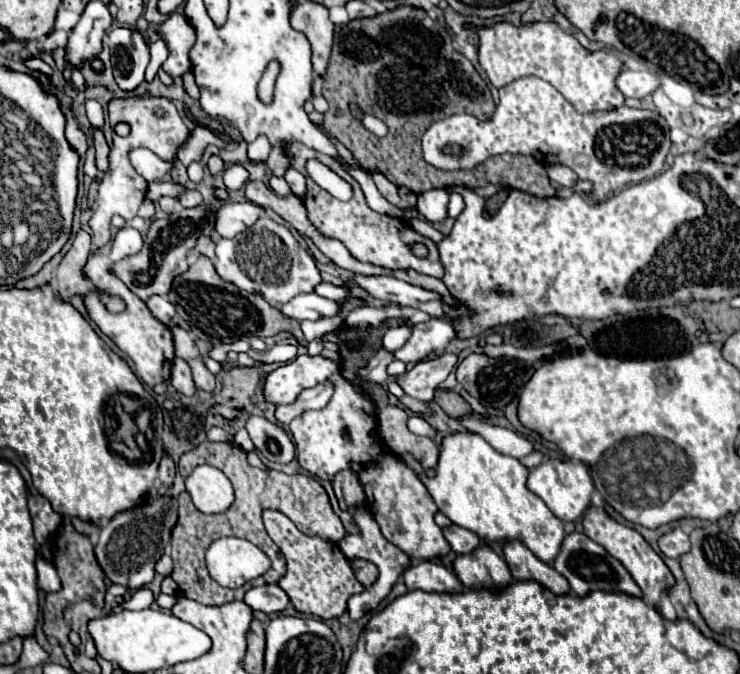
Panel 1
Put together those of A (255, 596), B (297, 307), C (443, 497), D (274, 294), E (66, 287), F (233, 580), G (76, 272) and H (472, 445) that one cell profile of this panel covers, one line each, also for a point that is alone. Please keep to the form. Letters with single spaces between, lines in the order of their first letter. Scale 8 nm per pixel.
A
B
C H
D
E G
F

